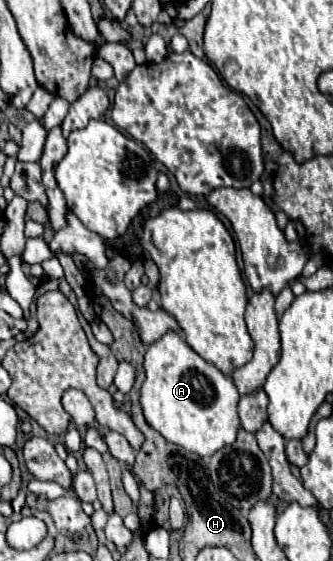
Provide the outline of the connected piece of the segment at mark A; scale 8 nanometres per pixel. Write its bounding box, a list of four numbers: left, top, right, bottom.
[141,331,239,457]

